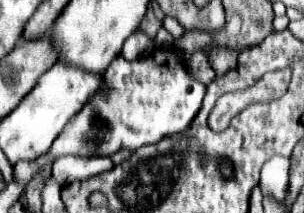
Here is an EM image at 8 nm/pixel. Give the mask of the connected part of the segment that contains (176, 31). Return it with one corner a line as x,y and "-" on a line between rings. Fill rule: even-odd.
166,17
166,19
164,19
164,29
168,29
168,33
170,33
174,39
180,39
180,37
186,33
186,29
184,29
174,17

